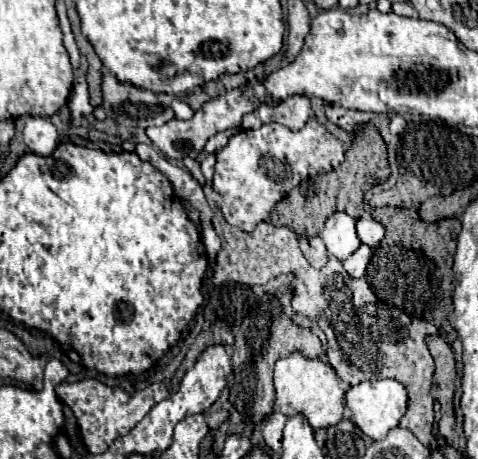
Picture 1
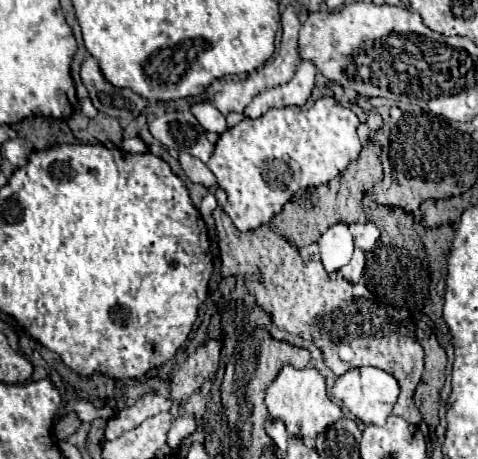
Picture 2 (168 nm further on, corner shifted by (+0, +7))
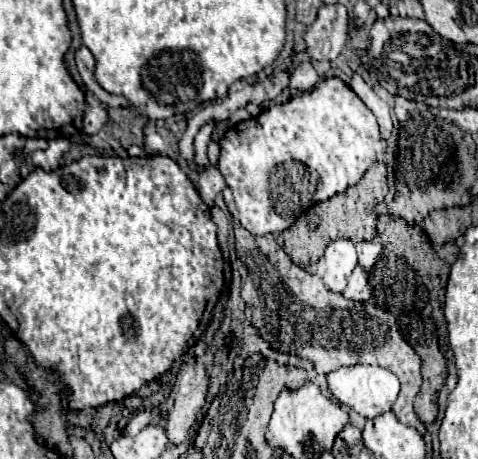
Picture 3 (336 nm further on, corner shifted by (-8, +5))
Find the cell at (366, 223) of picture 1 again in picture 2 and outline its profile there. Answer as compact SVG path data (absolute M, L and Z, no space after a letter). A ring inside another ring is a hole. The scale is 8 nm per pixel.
M370 221L368 223L352 223L350 233L354 237L354 245L364 251L372 251L372 247L376 245L376 241L380 237L380 229Z

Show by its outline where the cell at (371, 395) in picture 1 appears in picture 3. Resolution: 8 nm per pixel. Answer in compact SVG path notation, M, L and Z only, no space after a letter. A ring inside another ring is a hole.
M350 365L350 367L340 367L336 371L326 373L328 389L330 393L346 407L354 409L366 419L372 419L376 415L382 415L384 411L390 411L398 393L400 393L400 381L396 375L382 367L370 367L370 365Z

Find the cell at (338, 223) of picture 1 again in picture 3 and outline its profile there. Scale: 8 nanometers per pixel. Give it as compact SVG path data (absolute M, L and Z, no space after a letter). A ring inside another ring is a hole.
M338 239L332 241L326 247L324 253L324 263L322 263L322 281L324 285L334 291L334 293L342 293L348 277L352 275L356 267L356 249L354 243L348 239Z

